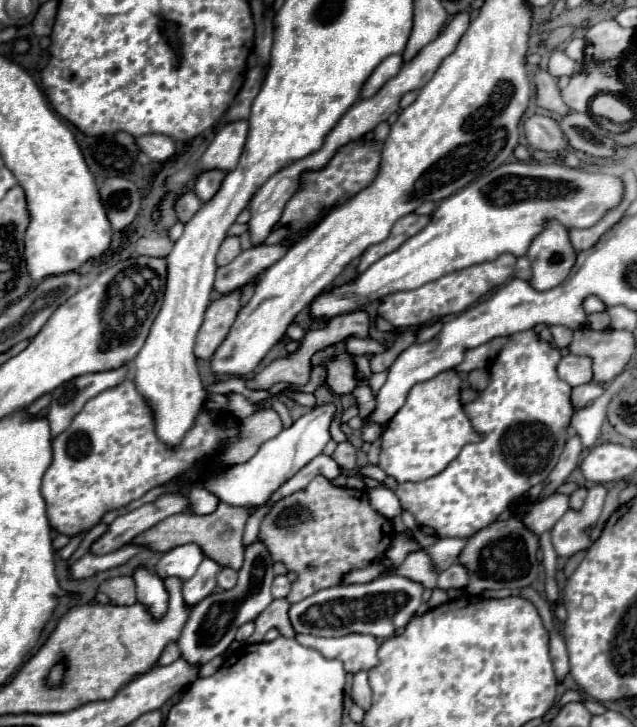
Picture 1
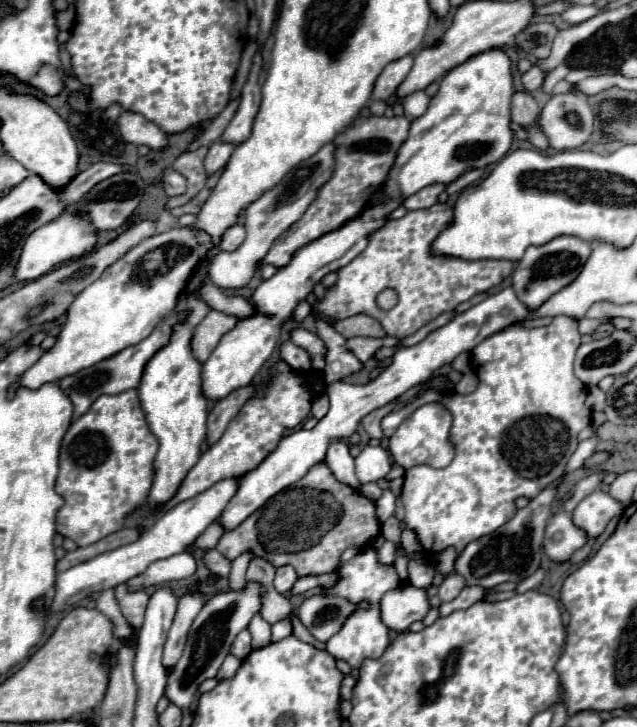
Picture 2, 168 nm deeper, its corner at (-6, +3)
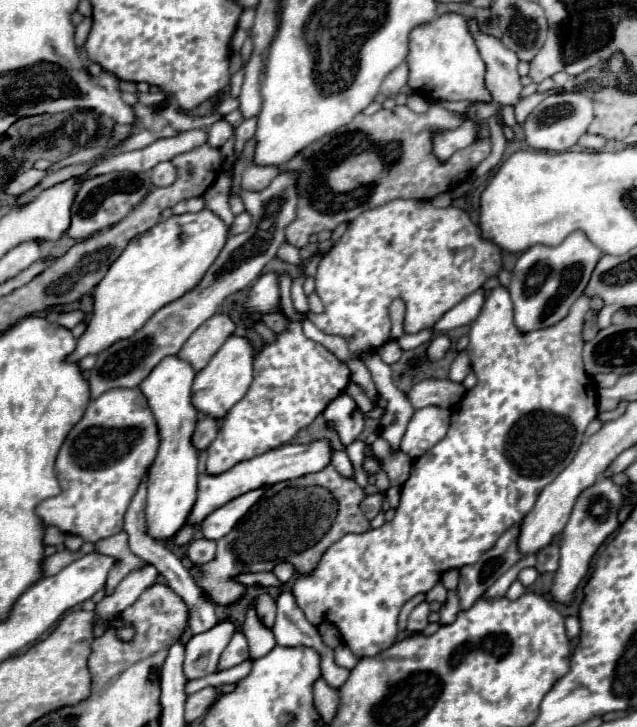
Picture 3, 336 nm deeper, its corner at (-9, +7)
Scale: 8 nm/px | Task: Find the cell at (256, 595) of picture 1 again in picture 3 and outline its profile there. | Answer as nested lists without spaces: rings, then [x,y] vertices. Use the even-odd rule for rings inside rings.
[[[220,622],[212,630],[192,636],[192,640],[186,644],[186,660],[184,660],[184,674],[188,676],[188,680],[216,672],[218,658],[226,648],[228,640],[232,638],[232,634],[234,624]]]

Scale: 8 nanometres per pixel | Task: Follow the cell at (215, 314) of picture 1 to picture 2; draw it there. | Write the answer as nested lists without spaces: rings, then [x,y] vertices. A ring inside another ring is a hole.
[[[211,310],[203,318],[203,322],[195,328],[195,334],[193,334],[193,340],[191,340],[191,348],[193,348],[195,358],[199,362],[205,362],[211,356],[217,342],[221,340],[221,336],[225,332],[229,332],[235,324],[237,324],[235,316],[219,312],[219,310]]]

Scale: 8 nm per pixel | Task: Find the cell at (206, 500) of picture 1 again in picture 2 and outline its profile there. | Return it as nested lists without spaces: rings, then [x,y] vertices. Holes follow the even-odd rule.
[[[235,478],[221,480],[215,486],[211,486],[209,490],[197,494],[195,498],[185,500],[185,502],[177,504],[175,508],[171,508],[169,512],[161,514],[157,518],[157,522],[153,526],[149,526],[137,542],[121,546],[121,548],[117,548],[113,552],[105,552],[101,556],[95,556],[93,560],[87,560],[85,564],[77,564],[77,566],[73,566],[73,568],[69,568],[65,572],[59,572],[57,574],[57,582],[55,582],[57,592],[55,592],[53,604],[51,604],[51,612],[67,610],[67,608],[75,606],[85,596],[91,596],[95,592],[103,592],[107,588],[115,588],[117,584],[143,574],[151,562],[161,560],[161,558],[169,558],[173,554],[183,552],[185,548],[189,548],[193,544],[193,540],[211,522],[215,522],[223,514],[227,502],[235,494],[235,490],[237,490]]]

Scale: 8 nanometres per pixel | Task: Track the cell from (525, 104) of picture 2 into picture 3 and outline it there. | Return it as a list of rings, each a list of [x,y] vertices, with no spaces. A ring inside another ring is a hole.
[[[468,20],[470,32],[476,40],[482,60],[486,62],[486,86],[498,104],[514,106],[520,100],[520,76],[516,72],[518,56],[502,44],[500,38],[484,34],[478,26],[478,20]]]

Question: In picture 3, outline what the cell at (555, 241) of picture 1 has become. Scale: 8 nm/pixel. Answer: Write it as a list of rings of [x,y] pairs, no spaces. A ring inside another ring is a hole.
[[[582,230],[572,232],[558,246],[532,246],[526,250],[514,270],[508,286],[514,302],[514,324],[522,334],[542,330],[566,318],[570,306],[584,294],[588,280],[600,260],[600,250],[586,238]]]

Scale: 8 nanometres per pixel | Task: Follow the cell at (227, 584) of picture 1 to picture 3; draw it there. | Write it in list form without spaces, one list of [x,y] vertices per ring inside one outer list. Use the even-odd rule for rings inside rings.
[[[200,538],[200,540],[194,540],[188,544],[188,558],[194,564],[204,564],[204,562],[212,560],[214,554],[216,554],[216,542],[214,540]]]

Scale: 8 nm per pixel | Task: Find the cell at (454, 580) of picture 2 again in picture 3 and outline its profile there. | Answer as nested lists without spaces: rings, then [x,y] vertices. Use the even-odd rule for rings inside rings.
[[[448,592],[448,602],[442,604],[440,608],[440,624],[452,624],[456,620],[460,612],[460,604],[458,604],[458,594],[456,592]]]

